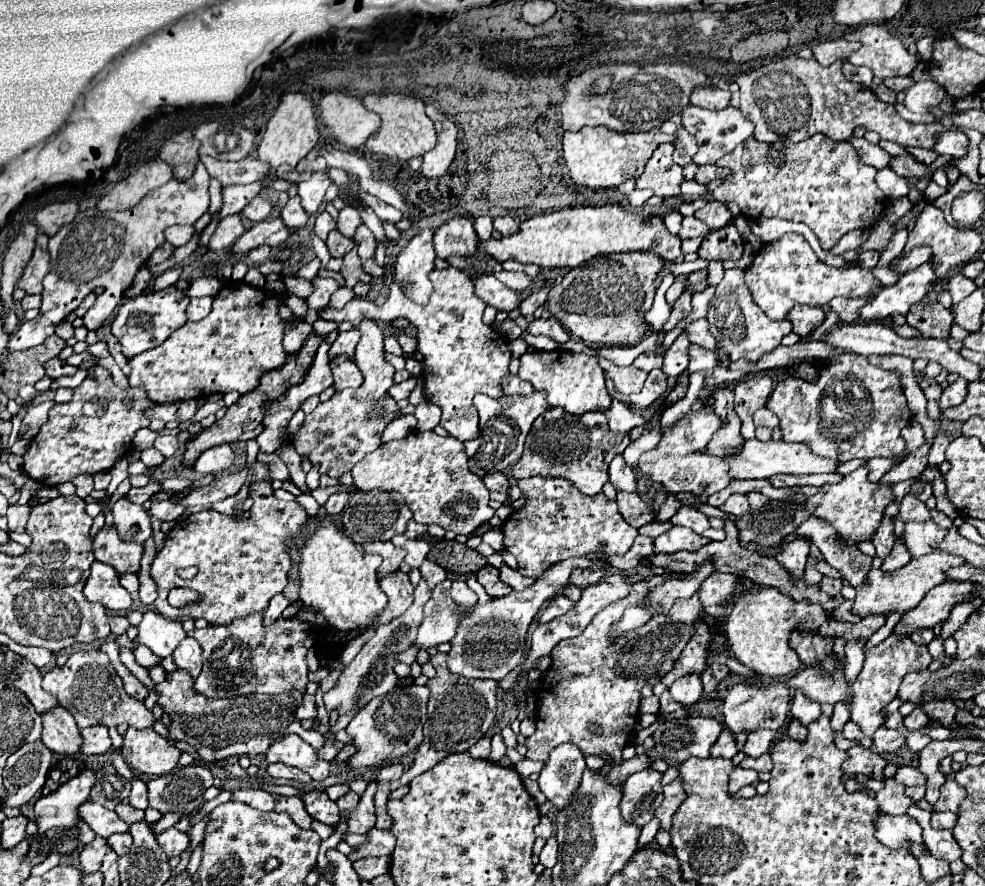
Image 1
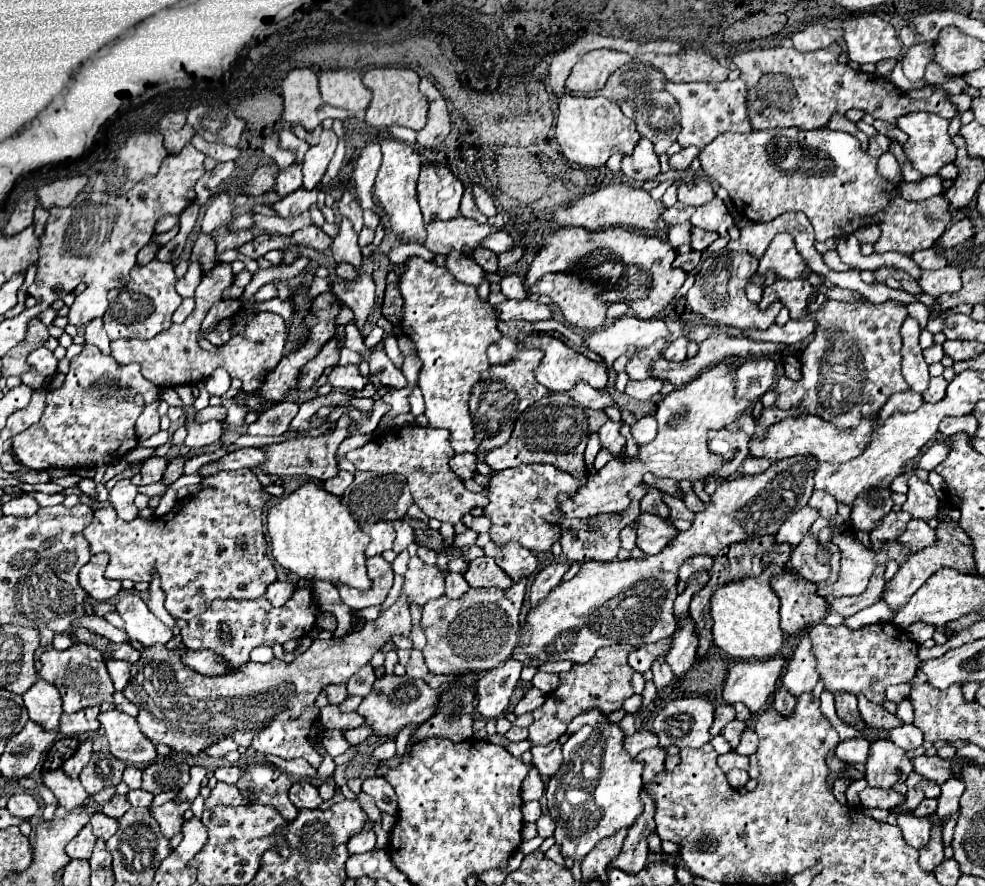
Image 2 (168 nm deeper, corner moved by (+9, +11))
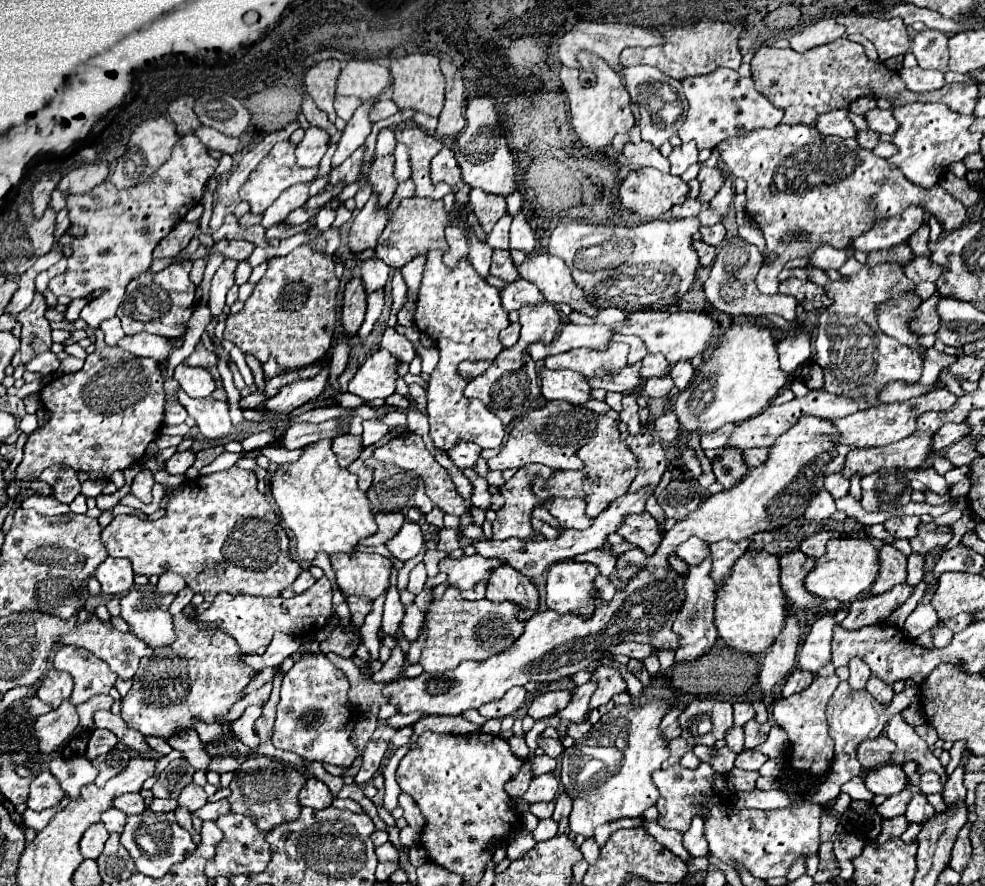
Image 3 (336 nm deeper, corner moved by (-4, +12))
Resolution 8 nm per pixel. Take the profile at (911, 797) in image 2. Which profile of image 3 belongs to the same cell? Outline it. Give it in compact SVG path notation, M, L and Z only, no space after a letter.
M907 785L901 793L895 793L893 797L887 797L881 805L877 805L879 815L885 817L885 819L903 815L905 807L907 807L907 801L909 801L909 797L913 797L913 793L921 793L921 789L917 785Z

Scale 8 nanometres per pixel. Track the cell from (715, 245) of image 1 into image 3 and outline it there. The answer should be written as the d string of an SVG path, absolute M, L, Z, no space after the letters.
M721 223L711 227L701 227L701 235L707 245L719 245L725 239L725 227Z

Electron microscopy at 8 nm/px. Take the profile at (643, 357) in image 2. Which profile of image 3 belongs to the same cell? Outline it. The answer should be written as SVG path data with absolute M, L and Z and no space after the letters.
M641 361L635 365L627 365L625 369L621 369L621 373L617 375L607 375L603 371L597 371L595 377L589 379L593 389L605 389L605 391L619 391L623 395L637 391L643 385L643 377L641 377Z

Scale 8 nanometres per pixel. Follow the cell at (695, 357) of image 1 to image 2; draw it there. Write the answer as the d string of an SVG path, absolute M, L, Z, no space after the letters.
M678 338L676 342L672 342L672 344L666 348L664 358L666 358L668 362L682 364L682 362L686 360L686 344L688 344L688 342L684 342L684 338Z

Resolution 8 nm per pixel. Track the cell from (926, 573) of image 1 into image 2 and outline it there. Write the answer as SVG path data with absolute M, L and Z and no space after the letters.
M838 532L832 536L832 540L840 548L842 556L838 580L826 588L832 596L858 596L868 586L868 580L878 564L888 564L890 560L902 564L910 558L910 550L906 546L900 546L896 540L886 542L880 552L866 548L856 536L850 534Z

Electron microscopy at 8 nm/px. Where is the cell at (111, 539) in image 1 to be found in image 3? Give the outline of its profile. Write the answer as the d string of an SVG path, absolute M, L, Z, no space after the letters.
M235 465L231 469L187 481L185 487L169 499L167 513L157 521L143 521L135 515L113 517L101 533L101 541L111 557L127 557L137 575L151 577L167 571L181 575L187 587L205 597L205 601L197 607L197 613L205 611L221 591L231 595L245 593L257 597L277 597L301 573L301 565L289 557L289 537L281 527L275 509L265 495L257 491L255 471L239 469Z

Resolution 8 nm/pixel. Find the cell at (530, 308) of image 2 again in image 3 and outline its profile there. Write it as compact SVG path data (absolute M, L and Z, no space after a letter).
M517 279L501 291L501 305L505 311L519 311L525 305L547 305L547 301L533 283Z

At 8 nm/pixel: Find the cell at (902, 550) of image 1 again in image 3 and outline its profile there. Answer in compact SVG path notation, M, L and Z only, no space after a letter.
M891 517L887 519L883 525L885 529L895 537L895 539L911 539L917 535L917 527L919 527L921 519L919 517Z

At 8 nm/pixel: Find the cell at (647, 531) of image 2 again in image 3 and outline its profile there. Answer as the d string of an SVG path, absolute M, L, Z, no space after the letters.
M643 511L641 515L625 517L617 533L625 541L639 545L647 555L653 555L657 545L661 543L661 531L657 529L657 521L647 511Z

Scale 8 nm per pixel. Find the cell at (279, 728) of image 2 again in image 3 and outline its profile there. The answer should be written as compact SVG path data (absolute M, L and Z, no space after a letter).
M323 653L305 655L283 677L281 701L277 705L277 719L271 737L273 745L277 749L293 751L307 761L351 767L357 751L351 745L349 735L357 717L347 699L347 691L347 677Z

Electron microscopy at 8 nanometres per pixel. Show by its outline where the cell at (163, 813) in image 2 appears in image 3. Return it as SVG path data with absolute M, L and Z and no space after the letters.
M189 783L189 785L181 791L177 803L179 803L179 807L187 807L191 813L195 813L197 809L201 809L201 807L207 803L207 795L205 795L203 787L199 787L199 785L195 785L195 783Z

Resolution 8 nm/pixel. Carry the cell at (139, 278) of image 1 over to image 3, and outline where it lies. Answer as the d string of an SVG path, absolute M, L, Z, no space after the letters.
M181 221L177 227L171 229L171 233L167 237L163 237L159 241L159 245L153 252L153 258L177 257L189 245L189 241L197 233L197 229L199 229L199 223Z

